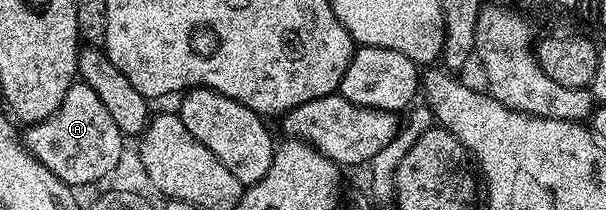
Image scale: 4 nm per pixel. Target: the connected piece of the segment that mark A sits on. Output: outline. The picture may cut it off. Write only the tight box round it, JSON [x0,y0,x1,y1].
[25,80,125,187]

